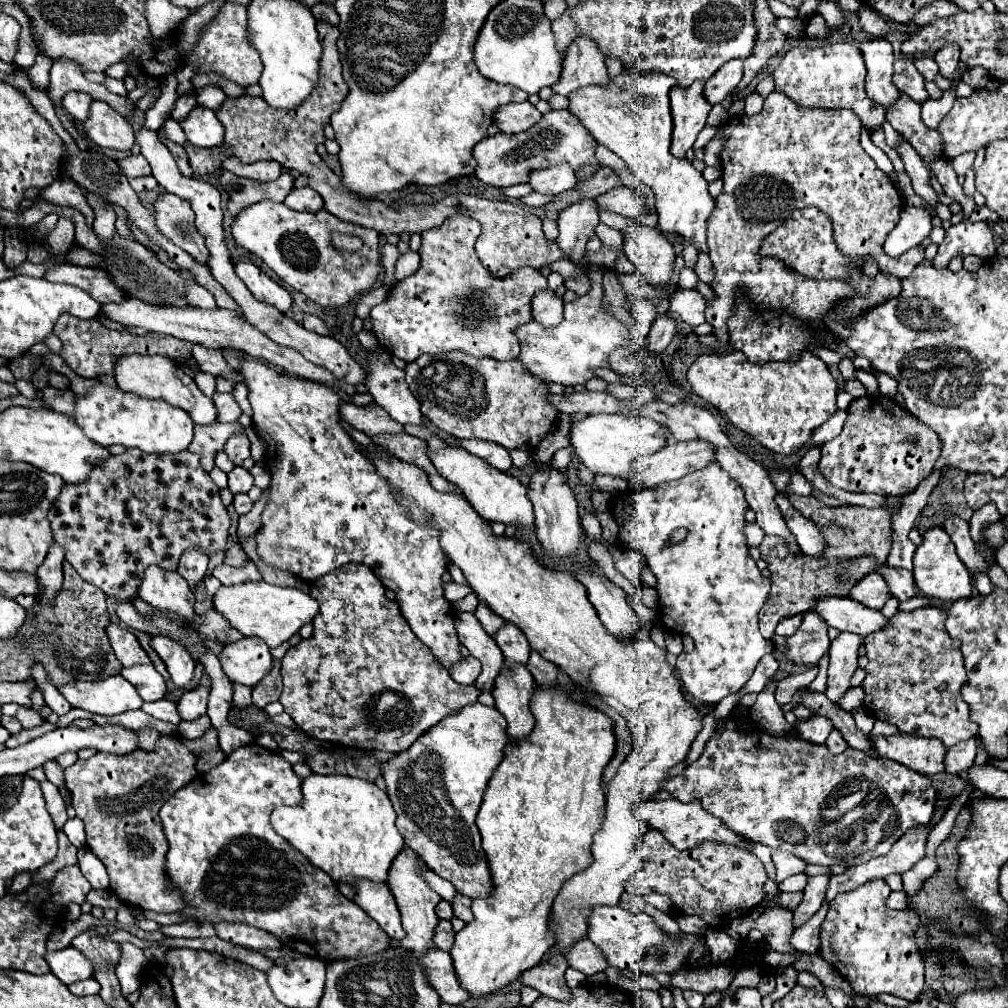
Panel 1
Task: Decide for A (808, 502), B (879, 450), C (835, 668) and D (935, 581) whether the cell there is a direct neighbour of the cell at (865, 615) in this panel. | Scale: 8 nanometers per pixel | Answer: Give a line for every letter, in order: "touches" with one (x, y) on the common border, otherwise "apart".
A: touches (829, 596)
B: apart
C: touches (854, 634)
D: apart

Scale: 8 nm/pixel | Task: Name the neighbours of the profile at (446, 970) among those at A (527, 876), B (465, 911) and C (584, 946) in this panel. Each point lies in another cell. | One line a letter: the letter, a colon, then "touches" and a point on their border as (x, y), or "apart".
A: touches (456, 975)
B: apart
C: apart

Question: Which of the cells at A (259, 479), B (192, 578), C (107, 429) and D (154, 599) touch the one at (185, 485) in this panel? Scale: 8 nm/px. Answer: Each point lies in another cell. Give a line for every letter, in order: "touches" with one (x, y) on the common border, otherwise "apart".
A: apart
B: touches (187, 550)
C: touches (156, 452)
D: touches (147, 568)

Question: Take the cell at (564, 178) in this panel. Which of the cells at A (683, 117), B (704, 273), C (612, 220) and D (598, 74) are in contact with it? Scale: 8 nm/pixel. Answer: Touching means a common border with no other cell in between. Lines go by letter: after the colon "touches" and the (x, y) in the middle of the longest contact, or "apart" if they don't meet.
A: apart
B: apart
C: apart
D: apart

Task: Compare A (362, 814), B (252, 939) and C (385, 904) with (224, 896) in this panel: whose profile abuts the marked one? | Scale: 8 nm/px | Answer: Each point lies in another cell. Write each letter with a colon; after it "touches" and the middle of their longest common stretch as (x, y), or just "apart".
A: touches (291, 844)
B: touches (252, 926)
C: touches (372, 918)

